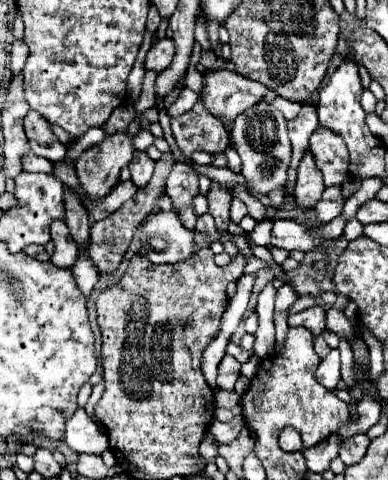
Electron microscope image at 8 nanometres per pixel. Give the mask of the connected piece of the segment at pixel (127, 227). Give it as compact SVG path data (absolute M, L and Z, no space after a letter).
M165 153L157 163L155 163L155 173L153 173L153 179L149 181L149 185L145 189L139 189L135 199L131 197L121 209L117 209L117 213L111 213L107 219L103 221L97 221L93 223L91 227L91 235L89 235L89 247L87 247L87 253L89 253L89 259L95 263L97 271L99 273L113 273L115 269L119 269L121 265L121 259L135 235L135 231L139 229L141 221L153 211L153 205L157 201L157 197L165 191L165 179L171 171L171 167L175 165L175 159L171 153Z

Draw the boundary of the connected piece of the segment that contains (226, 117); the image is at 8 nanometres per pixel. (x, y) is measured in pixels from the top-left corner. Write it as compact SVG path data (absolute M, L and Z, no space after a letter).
M229 69L203 75L203 81L203 103L225 125L231 125L237 115L241 115L251 105L263 101L263 97L267 95L265 85Z

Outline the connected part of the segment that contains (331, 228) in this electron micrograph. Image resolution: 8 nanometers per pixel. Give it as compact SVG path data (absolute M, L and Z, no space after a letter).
M339 215L337 219L333 219L327 225L321 225L313 231L307 231L305 227L301 227L297 221L291 219L279 219L279 217L271 217L273 227L271 227L271 245L273 247L281 247L285 251L315 251L319 247L327 247L329 241L337 241L343 235L345 229L345 221Z

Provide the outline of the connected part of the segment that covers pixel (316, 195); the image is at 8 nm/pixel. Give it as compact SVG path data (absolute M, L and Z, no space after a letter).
M307 149L303 153L303 159L299 163L299 175L297 175L297 185L295 185L295 201L299 205L315 205L321 199L325 185L323 185L323 175L315 167L315 159L311 151Z

